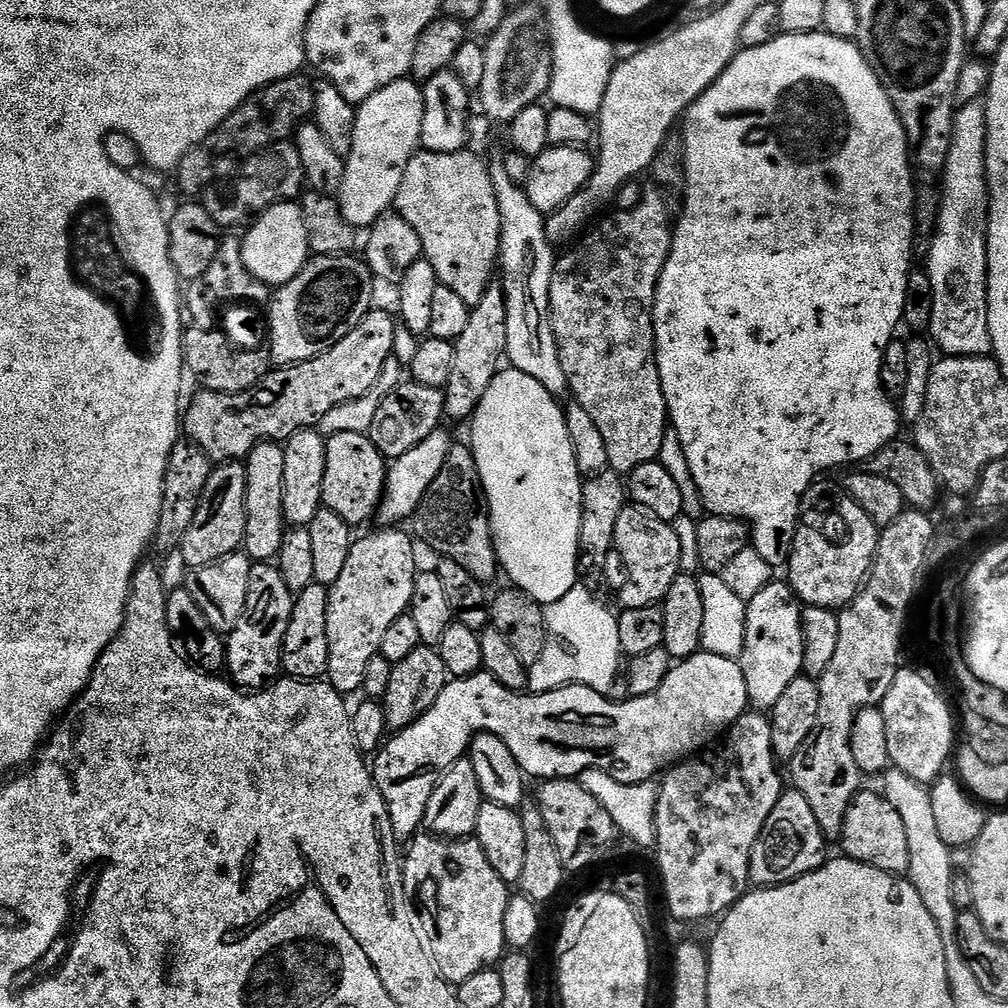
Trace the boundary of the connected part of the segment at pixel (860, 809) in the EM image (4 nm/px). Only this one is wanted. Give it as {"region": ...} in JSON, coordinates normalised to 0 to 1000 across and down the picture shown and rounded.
{"region":[[[854,784],[843,796],[843,804],[839,804],[839,815],[835,819],[835,827],[831,834],[837,840],[836,848],[847,855],[855,855],[859,859],[867,859],[867,863],[875,863],[884,869],[900,870],[903,863],[903,839],[899,835],[899,815],[891,809],[891,804],[883,800],[883,796],[872,785]]]}

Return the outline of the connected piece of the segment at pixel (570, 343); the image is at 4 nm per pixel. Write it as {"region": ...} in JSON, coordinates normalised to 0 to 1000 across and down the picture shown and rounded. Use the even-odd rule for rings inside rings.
{"region":[[[651,188],[640,189],[637,200],[633,200],[629,208],[608,211],[583,235],[580,233],[574,241],[564,245],[557,258],[555,255],[549,261],[546,312],[554,355],[558,371],[562,371],[566,396],[575,401],[593,423],[601,441],[604,465],[622,470],[652,455],[657,446],[657,435],[665,428],[663,404],[651,358],[647,309],[651,303],[651,285],[667,247],[669,218],[658,193]]]}

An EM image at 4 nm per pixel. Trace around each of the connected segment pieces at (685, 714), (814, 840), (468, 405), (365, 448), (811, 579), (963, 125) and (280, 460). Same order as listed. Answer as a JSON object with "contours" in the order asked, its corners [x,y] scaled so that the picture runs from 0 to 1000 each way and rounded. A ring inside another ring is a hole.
{"contours":[[[[697,645],[686,651],[683,655],[676,655],[665,665],[665,669],[661,669],[661,677],[657,677],[657,681],[653,685],[649,685],[649,688],[644,690],[629,690],[616,694],[614,696],[604,693],[598,686],[582,683],[576,679],[561,679],[559,683],[551,683],[545,687],[533,687],[531,688],[517,688],[506,685],[502,681],[498,681],[498,677],[494,677],[494,673],[487,671],[485,667],[479,665],[471,667],[469,671],[457,671],[455,673],[445,674],[444,679],[438,685],[438,688],[435,688],[435,696],[431,696],[431,700],[427,700],[427,704],[423,704],[423,708],[415,711],[410,718],[396,723],[392,727],[393,730],[384,735],[372,747],[371,753],[368,755],[367,763],[369,773],[372,774],[375,784],[379,788],[379,792],[383,796],[383,804],[387,804],[387,819],[391,823],[394,834],[405,835],[409,830],[418,824],[421,816],[421,809],[423,808],[423,800],[427,800],[427,788],[431,788],[431,784],[435,780],[435,776],[446,764],[446,760],[450,760],[450,756],[461,753],[462,747],[468,741],[468,733],[475,730],[478,726],[485,726],[491,730],[499,730],[501,734],[511,735],[511,730],[516,726],[516,742],[514,738],[514,753],[516,762],[520,765],[521,771],[528,772],[533,770],[533,775],[539,776],[542,774],[562,774],[564,772],[573,772],[580,766],[582,762],[592,762],[595,766],[600,766],[608,770],[614,778],[641,778],[648,773],[647,769],[658,767],[660,764],[667,761],[669,758],[675,757],[676,754],[695,745],[699,740],[705,739],[715,728],[721,726],[726,717],[743,705],[742,689],[740,688],[740,673],[736,669],[733,658],[719,651],[712,649],[704,649]]],[[[779,784],[772,792],[772,800],[764,804],[764,812],[760,812],[760,819],[756,819],[752,835],[748,835],[744,874],[756,881],[783,877],[785,873],[804,867],[819,856],[817,840],[817,827],[812,817],[812,812],[808,812],[808,804],[804,804],[804,796],[800,796],[800,792],[796,792],[792,785]]],[[[489,280],[484,283],[478,300],[467,303],[466,319],[462,319],[462,328],[450,339],[450,371],[440,389],[440,412],[445,418],[463,418],[472,410],[474,399],[482,392],[486,379],[497,368],[501,356],[502,343],[502,292],[499,281]]],[[[331,431],[323,437],[323,474],[319,474],[320,503],[331,506],[339,518],[350,522],[361,520],[374,511],[385,460],[364,431]]],[[[846,496],[839,506],[839,514],[843,516],[845,534],[841,540],[829,540],[829,522],[823,512],[819,512],[815,506],[796,506],[792,519],[804,526],[790,528],[790,532],[784,536],[784,551],[781,553],[780,570],[781,578],[790,586],[791,595],[799,600],[807,599],[826,605],[836,604],[844,599],[857,576],[861,574],[865,566],[865,558],[869,555],[869,543],[873,537],[873,528],[866,516]],[[815,538],[821,540],[819,548],[815,548]]],[[[954,103],[949,106],[944,116],[944,144],[938,157],[938,165],[935,172],[937,187],[933,190],[933,211],[931,224],[925,237],[925,247],[919,255],[919,269],[923,276],[923,284],[927,288],[927,308],[923,315],[923,337],[930,346],[934,345],[937,353],[980,353],[984,347],[982,323],[980,322],[980,174],[978,173],[978,109],[976,103]]],[[[262,437],[248,446],[241,461],[243,466],[244,526],[241,547],[246,547],[247,557],[270,558],[278,549],[284,521],[280,506],[280,482],[284,470],[282,440],[273,437]]]]}

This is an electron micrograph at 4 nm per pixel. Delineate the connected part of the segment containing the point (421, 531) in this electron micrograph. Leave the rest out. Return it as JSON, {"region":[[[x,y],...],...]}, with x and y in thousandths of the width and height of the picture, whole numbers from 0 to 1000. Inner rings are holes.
{"region":[[[449,439],[438,466],[435,466],[435,474],[427,478],[409,513],[407,524],[418,541],[426,540],[431,547],[438,548],[436,551],[439,555],[454,558],[454,562],[470,569],[472,575],[487,577],[492,567],[494,571],[497,562],[488,537],[484,495],[478,482],[478,470],[474,470],[474,458],[470,458],[470,450],[463,439]]]}

